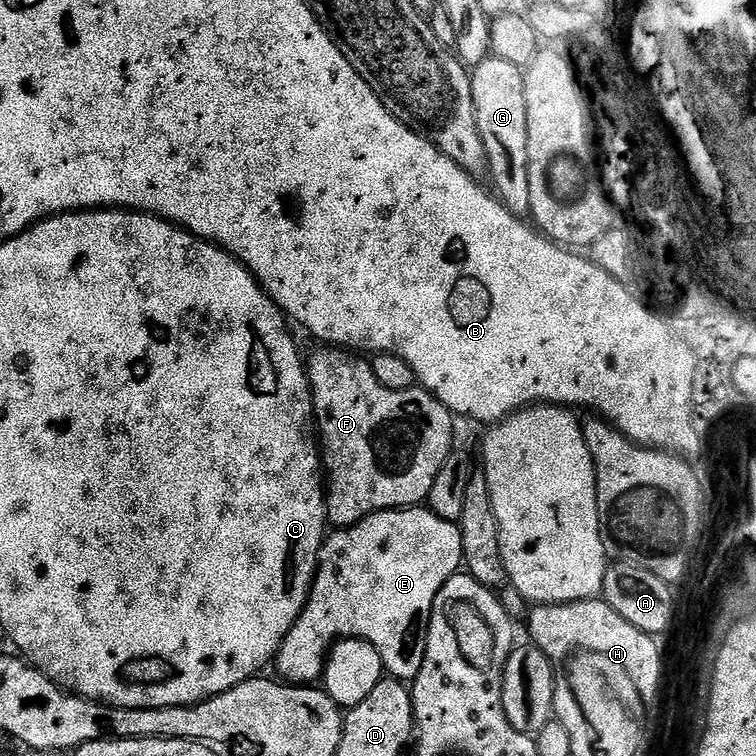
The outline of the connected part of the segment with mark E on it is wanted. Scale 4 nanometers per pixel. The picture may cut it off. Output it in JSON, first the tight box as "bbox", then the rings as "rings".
{"bbox":[274,506,464,686],"rings":[[[417,506],[375,512],[350,528],[333,533],[320,547],[320,562],[306,606],[276,654],[274,668],[280,671],[279,679],[293,686],[315,685],[323,677],[324,662],[337,640],[369,640],[378,650],[389,677],[401,682],[415,680],[418,670],[422,670],[424,637],[428,635],[434,598],[464,563],[459,523],[438,518],[427,506]]]}

